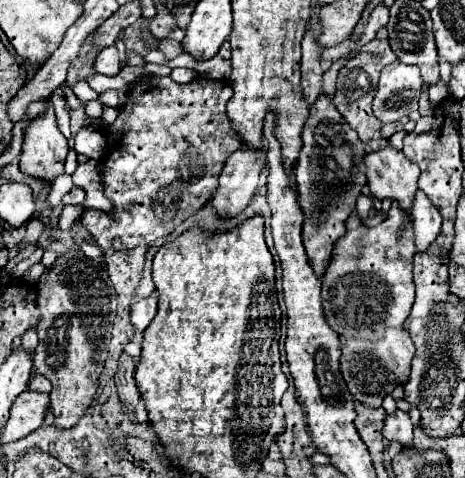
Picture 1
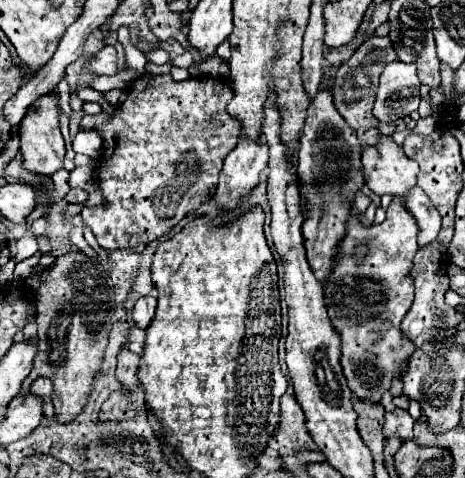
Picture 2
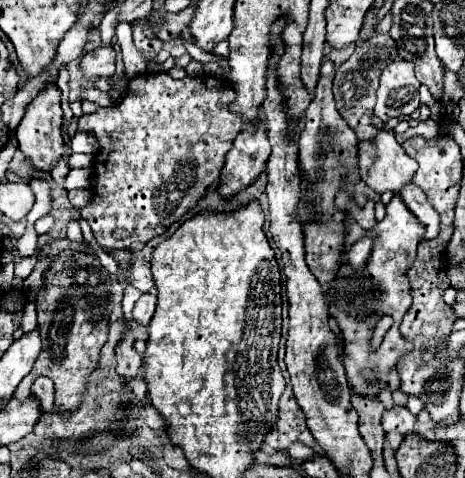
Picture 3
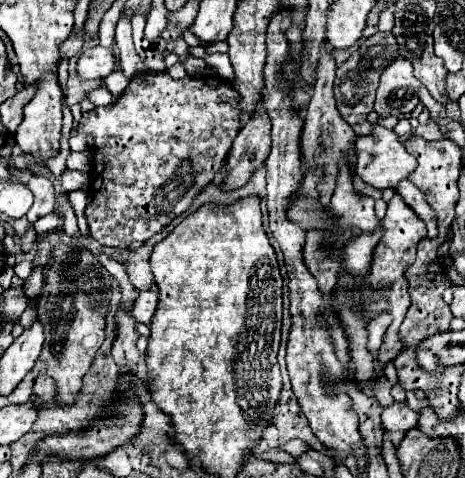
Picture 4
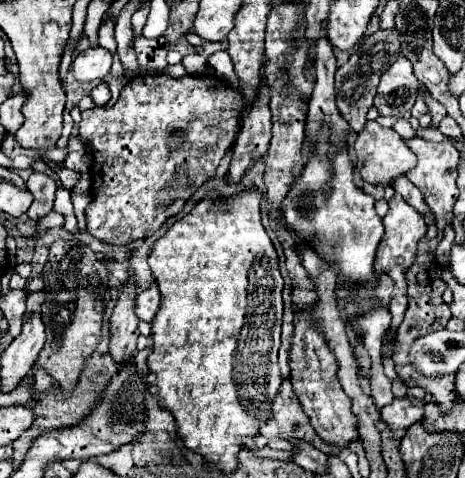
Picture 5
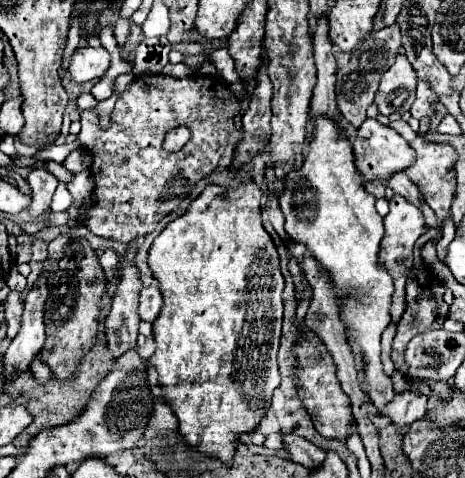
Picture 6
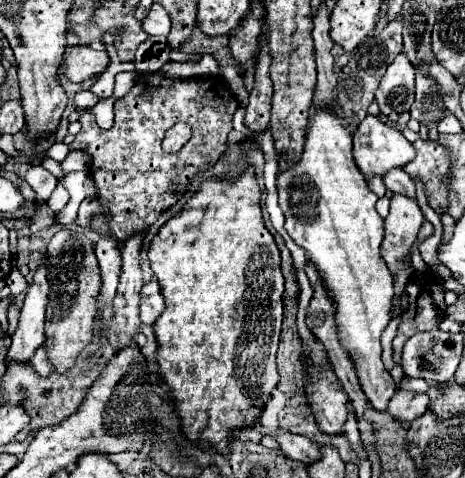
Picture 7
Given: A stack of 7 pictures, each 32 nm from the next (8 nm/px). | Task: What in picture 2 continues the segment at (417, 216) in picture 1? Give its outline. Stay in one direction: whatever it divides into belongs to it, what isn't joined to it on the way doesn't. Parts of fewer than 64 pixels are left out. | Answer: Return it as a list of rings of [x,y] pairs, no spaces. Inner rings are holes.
[[[412,188],[412,192],[408,194],[408,212],[414,216],[416,224],[418,224],[418,246],[424,248],[426,244],[430,244],[432,240],[436,240],[438,232],[440,232],[440,214],[438,210],[432,206],[432,202],[428,200],[428,196],[424,194],[422,188]]]

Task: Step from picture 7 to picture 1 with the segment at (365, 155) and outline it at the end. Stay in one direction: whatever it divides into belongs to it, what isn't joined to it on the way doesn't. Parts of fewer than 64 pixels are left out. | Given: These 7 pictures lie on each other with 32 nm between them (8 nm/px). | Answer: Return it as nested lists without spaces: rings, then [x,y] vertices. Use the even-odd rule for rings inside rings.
[[[390,144],[364,158],[368,164],[368,186],[378,200],[398,202],[412,220],[412,200],[418,190],[420,168],[412,164],[402,152],[396,152]]]

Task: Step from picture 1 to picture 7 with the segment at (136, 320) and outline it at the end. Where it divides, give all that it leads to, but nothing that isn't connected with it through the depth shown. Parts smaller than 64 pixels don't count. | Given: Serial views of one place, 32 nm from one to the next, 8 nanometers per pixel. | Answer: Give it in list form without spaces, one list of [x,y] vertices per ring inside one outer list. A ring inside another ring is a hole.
[[[152,278],[152,282],[144,284],[140,292],[140,320],[144,324],[154,324],[156,318],[162,314],[162,310],[164,310],[164,300],[160,284],[156,278]]]

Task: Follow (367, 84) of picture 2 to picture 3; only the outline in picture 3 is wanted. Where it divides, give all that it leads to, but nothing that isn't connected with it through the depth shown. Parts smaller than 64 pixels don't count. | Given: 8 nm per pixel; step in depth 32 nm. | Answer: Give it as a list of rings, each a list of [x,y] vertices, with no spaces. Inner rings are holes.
[[[374,34],[372,38],[356,46],[354,54],[340,68],[336,68],[336,78],[334,78],[336,108],[342,114],[342,118],[352,126],[360,142],[376,138],[378,130],[372,124],[372,108],[376,102],[378,78],[380,78],[380,72],[396,58],[398,58],[398,52],[396,52],[396,44],[392,42],[390,34]]]

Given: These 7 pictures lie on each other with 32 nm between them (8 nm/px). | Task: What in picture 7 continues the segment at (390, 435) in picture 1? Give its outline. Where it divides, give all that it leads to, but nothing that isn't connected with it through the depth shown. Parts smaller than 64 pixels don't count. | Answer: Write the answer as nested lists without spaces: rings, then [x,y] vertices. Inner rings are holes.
[[[398,390],[386,408],[386,412],[402,424],[416,420],[426,410],[428,410],[428,396],[418,392],[408,392],[408,390]]]

